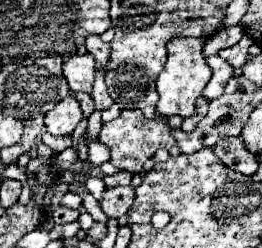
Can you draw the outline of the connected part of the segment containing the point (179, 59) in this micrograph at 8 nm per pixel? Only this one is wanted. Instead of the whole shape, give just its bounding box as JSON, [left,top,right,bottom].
[156,37,210,117]

